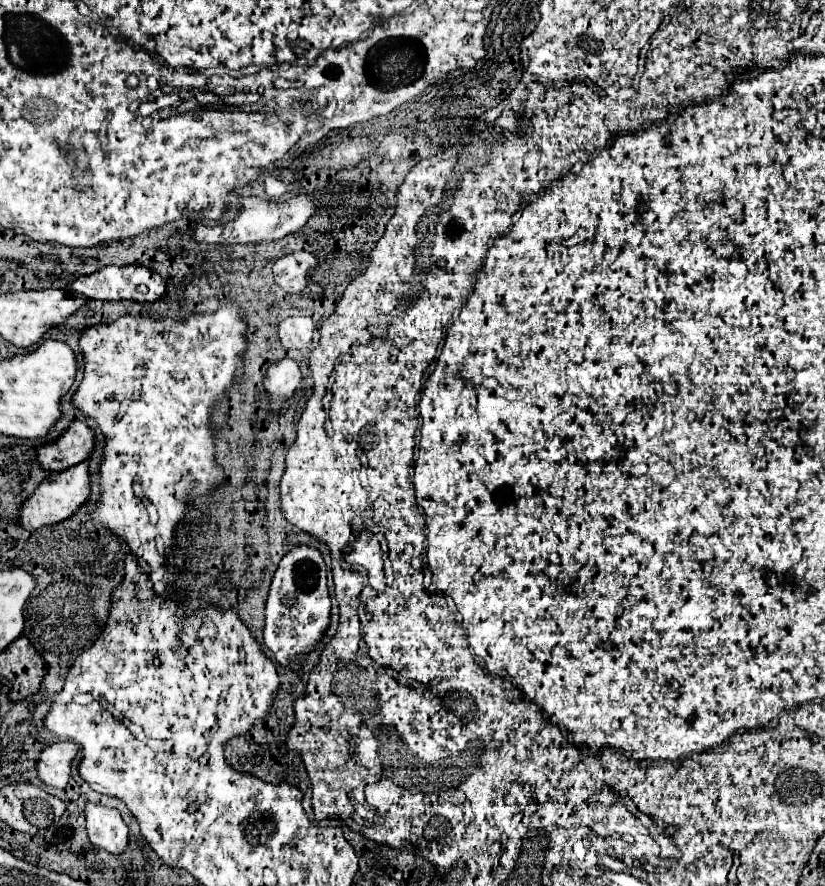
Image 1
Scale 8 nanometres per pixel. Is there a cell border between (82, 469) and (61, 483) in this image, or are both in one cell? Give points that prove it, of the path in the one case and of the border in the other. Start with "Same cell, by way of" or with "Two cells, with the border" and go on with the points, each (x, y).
Same cell, by way of (70, 489)

